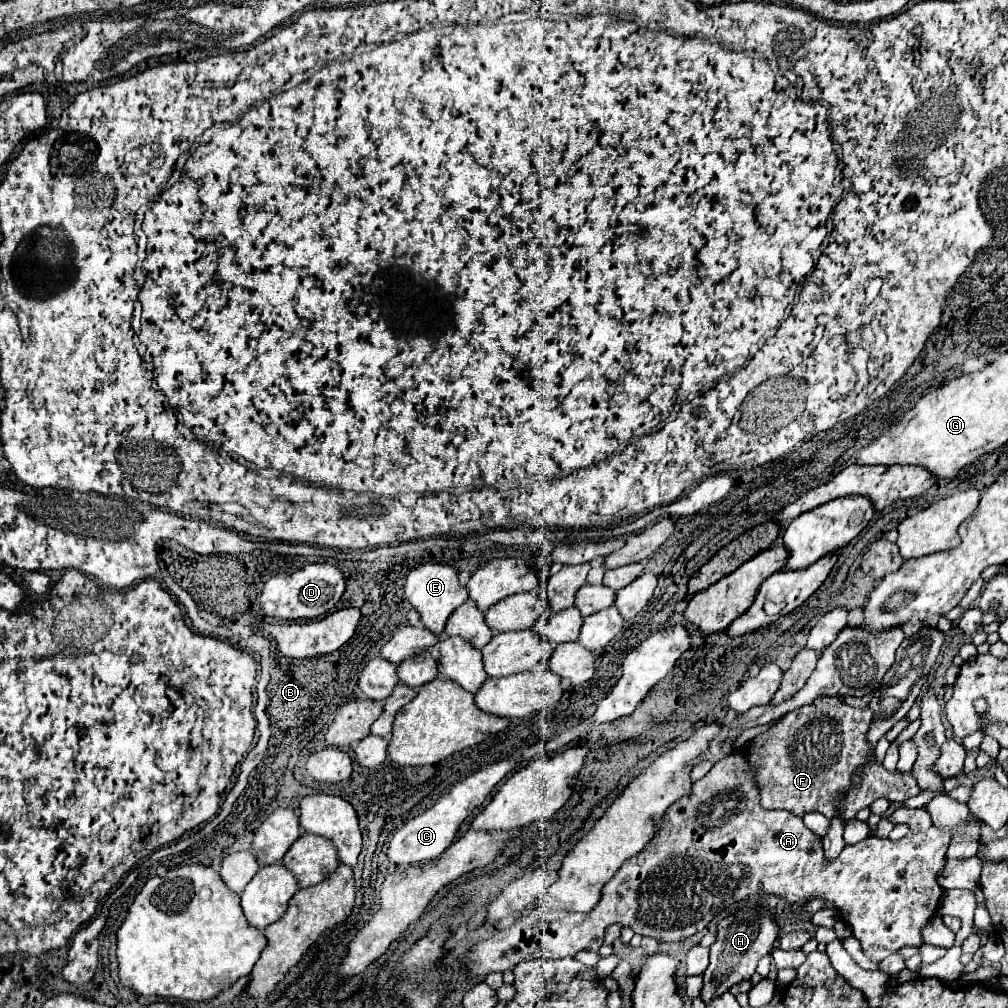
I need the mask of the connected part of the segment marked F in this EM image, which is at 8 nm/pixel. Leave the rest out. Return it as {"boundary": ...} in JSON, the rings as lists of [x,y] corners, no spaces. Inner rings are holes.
{"boundary":[[[817,698],[809,706],[801,706],[787,716],[783,716],[773,728],[759,734],[751,748],[751,766],[757,768],[757,784],[761,792],[761,806],[767,810],[787,810],[795,816],[803,816],[807,812],[821,812],[827,818],[833,814],[841,814],[843,820],[855,818],[855,814],[867,808],[877,798],[887,798],[889,802],[903,804],[911,796],[921,792],[917,780],[911,772],[889,772],[885,770],[873,756],[873,748],[867,740],[869,726],[873,722],[873,712],[869,708],[851,708],[843,704],[839,698]],[[859,770],[859,784],[853,784],[853,776]]]}

